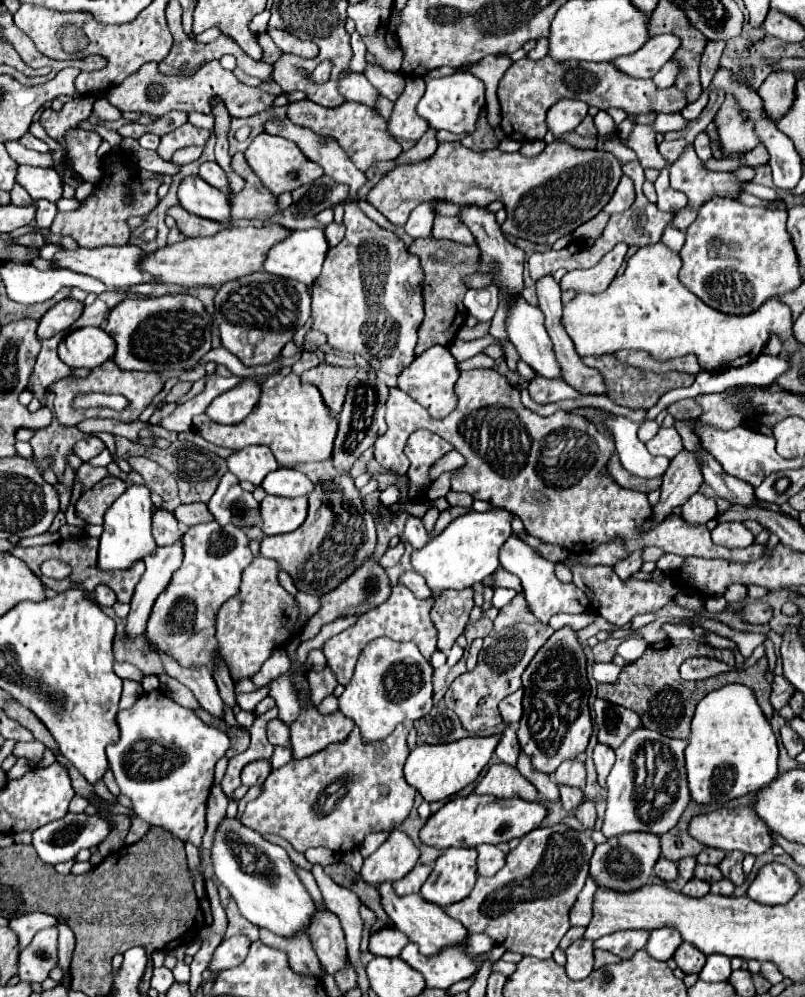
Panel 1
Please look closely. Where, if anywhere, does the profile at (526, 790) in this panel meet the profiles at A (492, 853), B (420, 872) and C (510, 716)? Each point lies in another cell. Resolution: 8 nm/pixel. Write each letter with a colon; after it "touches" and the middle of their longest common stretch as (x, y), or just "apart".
A: apart
B: apart
C: apart

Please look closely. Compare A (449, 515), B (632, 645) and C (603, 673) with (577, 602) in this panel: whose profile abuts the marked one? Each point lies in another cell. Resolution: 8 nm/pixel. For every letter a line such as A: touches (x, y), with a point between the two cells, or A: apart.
A: apart
B: apart
C: apart

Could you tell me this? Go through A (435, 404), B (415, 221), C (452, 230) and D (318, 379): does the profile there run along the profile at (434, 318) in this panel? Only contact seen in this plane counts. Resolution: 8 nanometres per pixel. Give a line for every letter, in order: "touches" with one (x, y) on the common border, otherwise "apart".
A: touches (432, 346)
B: touches (422, 237)
C: touches (452, 241)
D: apart

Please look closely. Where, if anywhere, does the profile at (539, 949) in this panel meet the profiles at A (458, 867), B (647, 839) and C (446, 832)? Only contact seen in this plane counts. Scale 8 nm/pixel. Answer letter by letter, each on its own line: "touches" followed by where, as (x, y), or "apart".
A: touches (466, 896)
B: touches (592, 852)
C: touches (530, 830)

